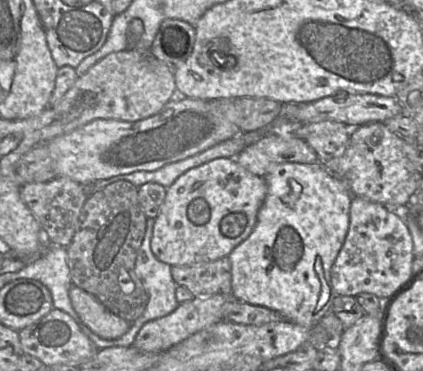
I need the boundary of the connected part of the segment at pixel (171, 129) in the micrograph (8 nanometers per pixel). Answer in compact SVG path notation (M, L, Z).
M187 97L170 100L160 112L146 119L134 122L97 119L46 144L56 177L68 177L86 185L136 171L157 170L199 154L240 133L239 127L221 113L221 102Z

